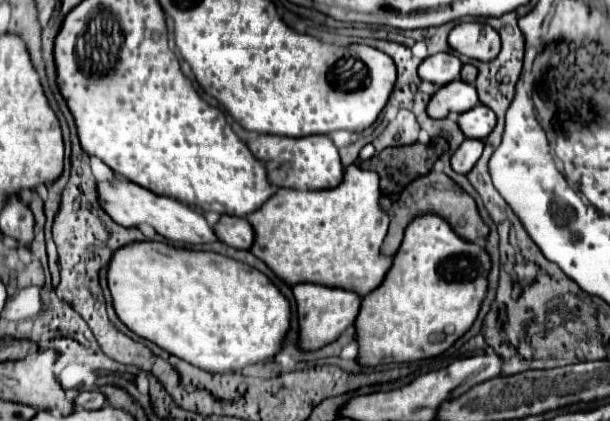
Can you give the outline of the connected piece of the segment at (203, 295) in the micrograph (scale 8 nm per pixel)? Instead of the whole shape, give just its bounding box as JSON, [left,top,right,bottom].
[107,242,289,372]

